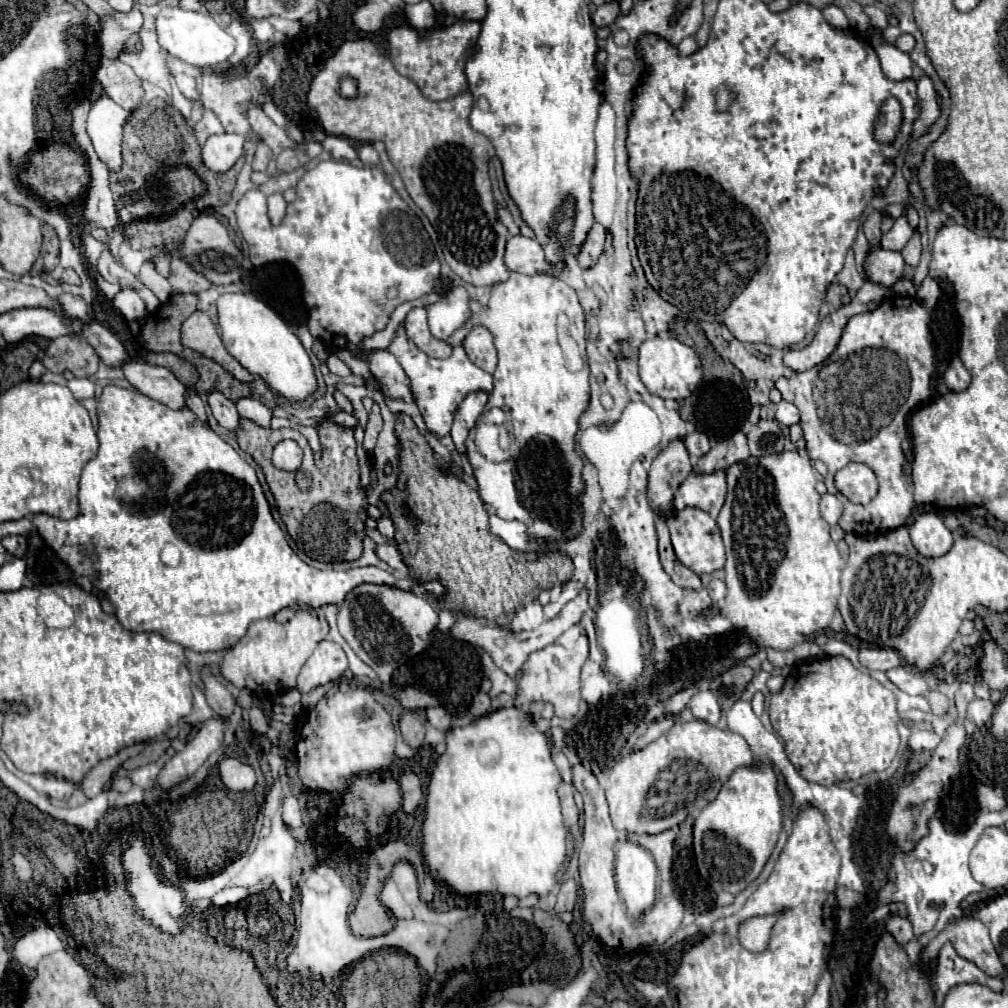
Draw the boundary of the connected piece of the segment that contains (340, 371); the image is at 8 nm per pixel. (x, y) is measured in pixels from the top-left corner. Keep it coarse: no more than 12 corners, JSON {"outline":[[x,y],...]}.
{"outline":[[336,355],[328,357],[328,369],[334,375],[352,375],[350,367]]}

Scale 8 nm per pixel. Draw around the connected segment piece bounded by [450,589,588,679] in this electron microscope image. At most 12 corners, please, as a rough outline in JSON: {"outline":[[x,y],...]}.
{"outline":[[588,589],[534,631],[460,617],[454,639],[482,647],[510,679],[588,609]]}

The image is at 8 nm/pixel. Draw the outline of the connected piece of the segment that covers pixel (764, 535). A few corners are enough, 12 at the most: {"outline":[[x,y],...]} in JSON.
{"outline":[[798,451],[726,469],[720,615],[758,647],[830,627],[844,559]]}

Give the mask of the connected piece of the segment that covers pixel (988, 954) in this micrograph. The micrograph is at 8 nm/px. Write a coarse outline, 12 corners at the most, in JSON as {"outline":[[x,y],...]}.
{"outline":[[954,919],[922,951],[928,963],[950,941],[960,957],[992,977],[1006,977],[988,929]]}

